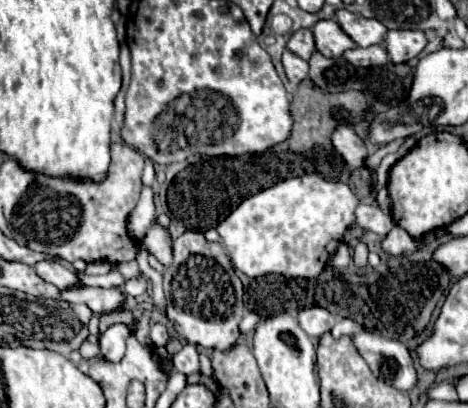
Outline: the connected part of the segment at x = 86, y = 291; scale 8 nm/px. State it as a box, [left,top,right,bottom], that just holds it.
[62,287,126,313]

